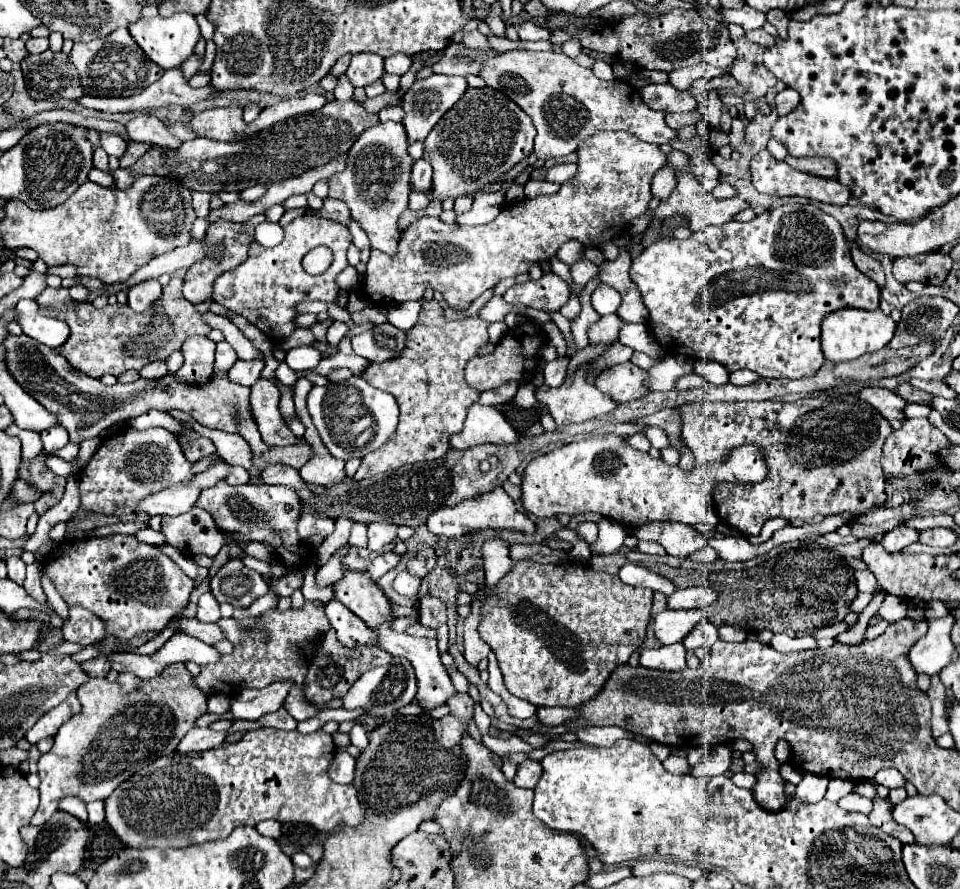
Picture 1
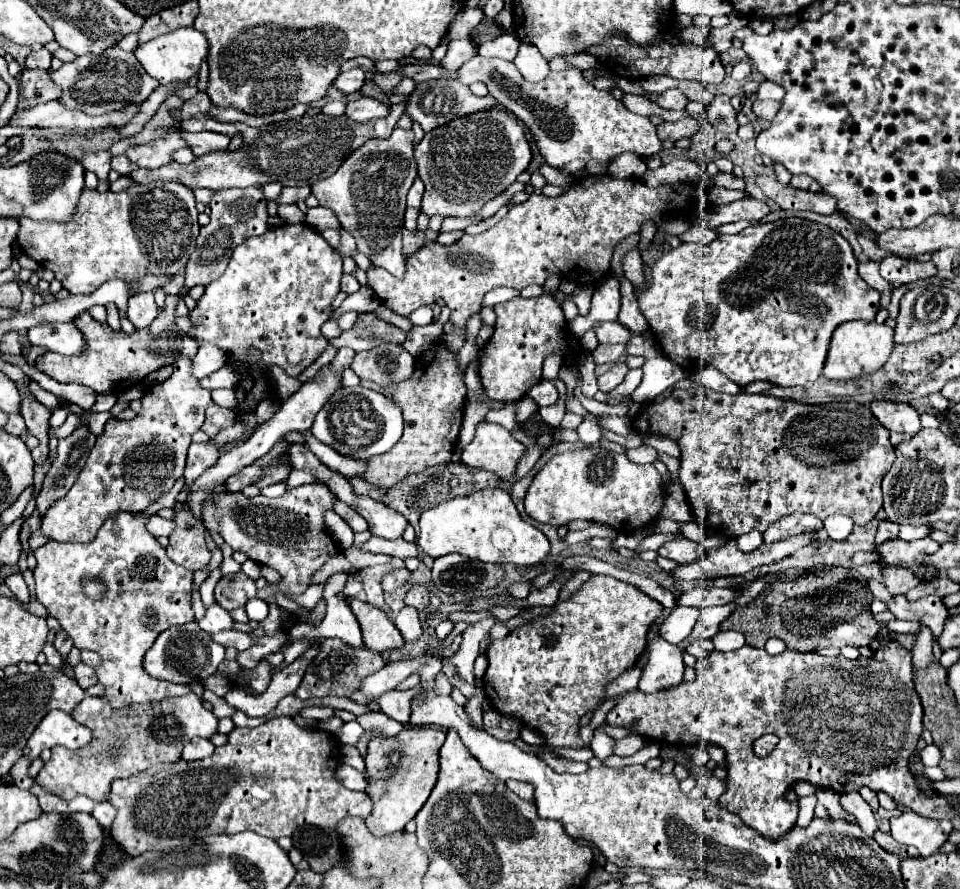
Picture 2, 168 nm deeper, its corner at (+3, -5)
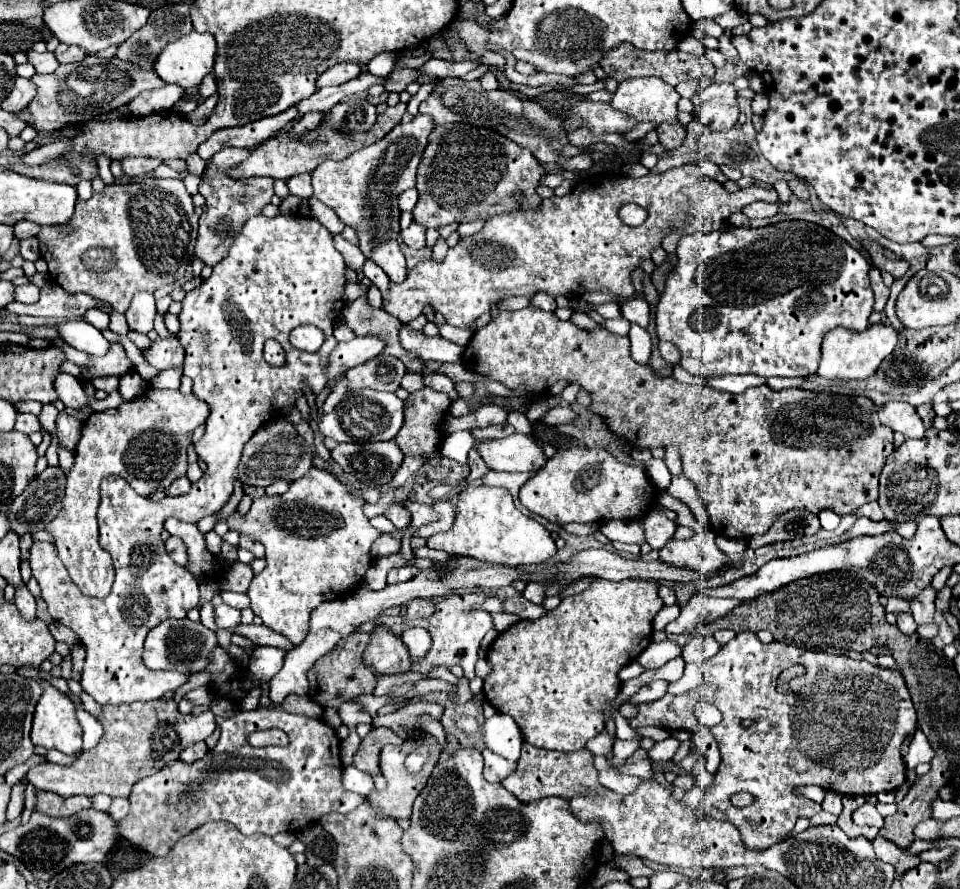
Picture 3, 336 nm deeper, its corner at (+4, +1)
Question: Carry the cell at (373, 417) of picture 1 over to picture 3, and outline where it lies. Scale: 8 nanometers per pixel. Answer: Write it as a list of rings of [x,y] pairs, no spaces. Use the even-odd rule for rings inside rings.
[[[374,389],[348,391],[342,403],[328,415],[322,415],[318,429],[324,437],[332,437],[338,443],[370,443],[390,441],[398,435],[404,423],[404,401],[396,393],[382,393]]]

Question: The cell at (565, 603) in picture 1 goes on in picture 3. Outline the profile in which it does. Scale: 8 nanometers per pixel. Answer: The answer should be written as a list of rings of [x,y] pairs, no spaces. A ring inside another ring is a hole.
[[[624,579],[620,583],[614,583],[614,581],[594,581],[586,591],[578,593],[578,595],[572,595],[572,597],[564,597],[560,601],[560,605],[552,611],[548,611],[542,619],[536,619],[536,621],[518,621],[516,625],[508,627],[506,631],[502,631],[494,643],[488,647],[488,661],[492,665],[492,673],[484,679],[484,697],[486,701],[498,711],[498,713],[506,713],[510,715],[520,731],[522,731],[522,739],[534,747],[542,747],[542,749],[558,749],[558,751],[578,751],[586,745],[588,739],[592,739],[594,735],[598,735],[602,729],[604,729],[604,705],[614,699],[620,691],[620,679],[618,679],[618,671],[632,663],[652,641],[652,619],[654,615],[664,607],[662,599],[658,597],[658,583],[652,583],[652,581],[644,581],[644,579]]]

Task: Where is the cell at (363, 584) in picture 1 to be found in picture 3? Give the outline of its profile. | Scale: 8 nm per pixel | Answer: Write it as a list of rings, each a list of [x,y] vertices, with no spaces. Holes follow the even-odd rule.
[[[384,625],[374,629],[372,641],[364,651],[364,663],[374,671],[376,677],[406,673],[412,665],[406,645]]]

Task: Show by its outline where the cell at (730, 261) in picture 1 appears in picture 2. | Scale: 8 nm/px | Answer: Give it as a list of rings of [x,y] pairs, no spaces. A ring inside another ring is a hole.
[[[799,217],[785,219],[785,221],[771,221],[765,225],[749,225],[747,229],[743,229],[737,235],[717,235],[717,239],[709,245],[681,243],[679,247],[663,253],[651,265],[651,281],[645,287],[641,287],[637,301],[639,301],[641,313],[649,321],[649,329],[655,337],[655,343],[661,347],[661,351],[671,361],[675,361],[683,369],[691,369],[695,363],[697,365],[703,363],[703,365],[713,365],[715,369],[725,373],[737,385],[747,385],[751,381],[769,381],[771,385],[781,385],[781,387],[793,387],[793,385],[805,385],[805,383],[817,381],[817,377],[821,375],[821,369],[823,369],[825,353],[827,353],[833,331],[845,321],[853,321],[853,319],[871,321],[871,319],[875,319],[875,315],[879,311],[879,291],[871,289],[859,277],[857,259],[851,251],[851,245],[847,243],[847,239],[843,239],[837,231],[833,231],[825,225],[819,225],[819,223],[813,223],[807,219],[799,219]]]

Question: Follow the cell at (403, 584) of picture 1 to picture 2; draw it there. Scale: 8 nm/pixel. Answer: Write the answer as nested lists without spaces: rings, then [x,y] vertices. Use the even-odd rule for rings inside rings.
[[[405,605],[405,607],[399,611],[399,615],[397,615],[397,619],[395,619],[395,625],[397,625],[397,629],[401,631],[401,635],[403,635],[407,641],[415,641],[415,639],[419,639],[419,635],[423,633],[421,623],[419,623],[419,617],[417,617],[417,609],[415,609],[415,607],[409,607],[409,605]]]

